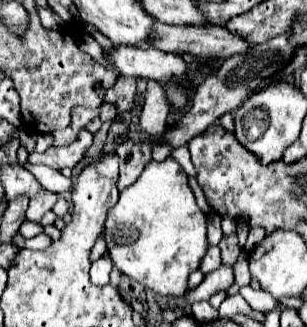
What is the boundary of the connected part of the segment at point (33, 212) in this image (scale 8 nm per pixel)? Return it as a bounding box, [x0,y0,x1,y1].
[25,192,57,222]

